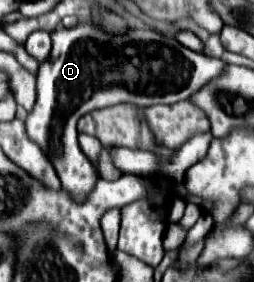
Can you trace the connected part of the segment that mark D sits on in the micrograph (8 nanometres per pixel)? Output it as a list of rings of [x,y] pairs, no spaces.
[[[78,24],[72,30],[56,28],[54,30],[54,58],[42,64],[38,70],[36,84],[36,104],[28,112],[24,124],[26,134],[32,142],[40,146],[46,158],[52,162],[62,188],[74,202],[86,202],[88,194],[94,190],[98,182],[98,172],[88,156],[82,152],[78,144],[76,120],[94,108],[106,108],[114,104],[136,104],[136,106],[152,106],[152,104],[174,104],[180,100],[188,100],[196,90],[206,86],[210,80],[216,80],[224,74],[226,62],[218,58],[210,58],[206,54],[194,52],[182,46],[176,38],[162,36],[154,30],[130,30],[126,36],[112,36],[98,30],[92,24]]]

